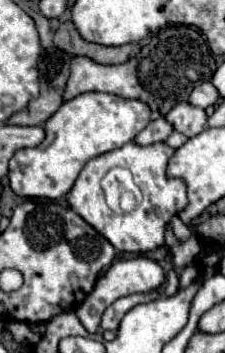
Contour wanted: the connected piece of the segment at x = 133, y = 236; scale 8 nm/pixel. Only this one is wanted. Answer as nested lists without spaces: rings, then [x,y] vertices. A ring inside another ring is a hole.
[[[129,142],[117,150],[91,158],[81,170],[71,192],[67,194],[67,202],[71,210],[77,212],[87,224],[91,224],[103,238],[107,238],[113,244],[113,248],[119,252],[149,252],[163,246],[165,224],[169,224],[173,214],[177,214],[179,210],[183,210],[183,206],[187,206],[183,180],[167,178],[165,174],[167,160],[171,158],[171,154],[173,150],[163,142],[151,146],[137,146]],[[110,171],[111,174],[114,172],[115,176],[105,178]],[[101,180],[132,180],[132,183],[141,188],[141,200],[137,204],[133,200],[125,200],[121,204],[121,212],[111,210],[99,186]],[[123,212],[137,212],[137,214],[123,214]]]

